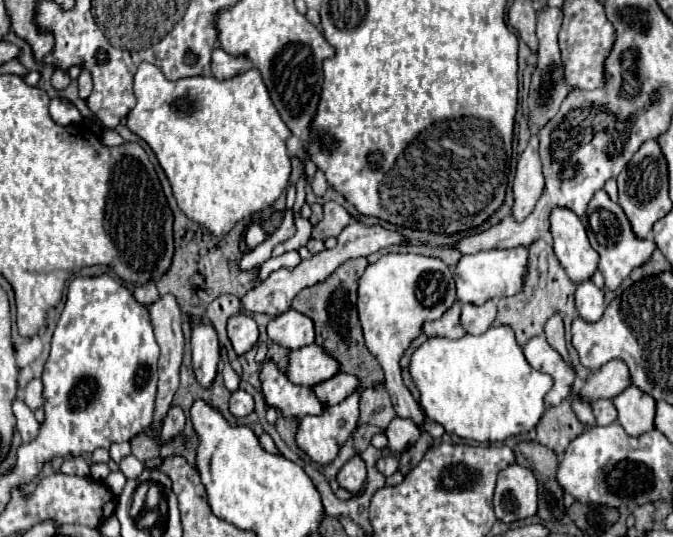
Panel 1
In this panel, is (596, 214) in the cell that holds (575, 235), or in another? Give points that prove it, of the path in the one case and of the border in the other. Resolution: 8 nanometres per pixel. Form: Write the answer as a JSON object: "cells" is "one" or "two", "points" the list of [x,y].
{"cells":"two","points":[[581,218],[587,230],[589,243],[600,257],[598,270]]}

